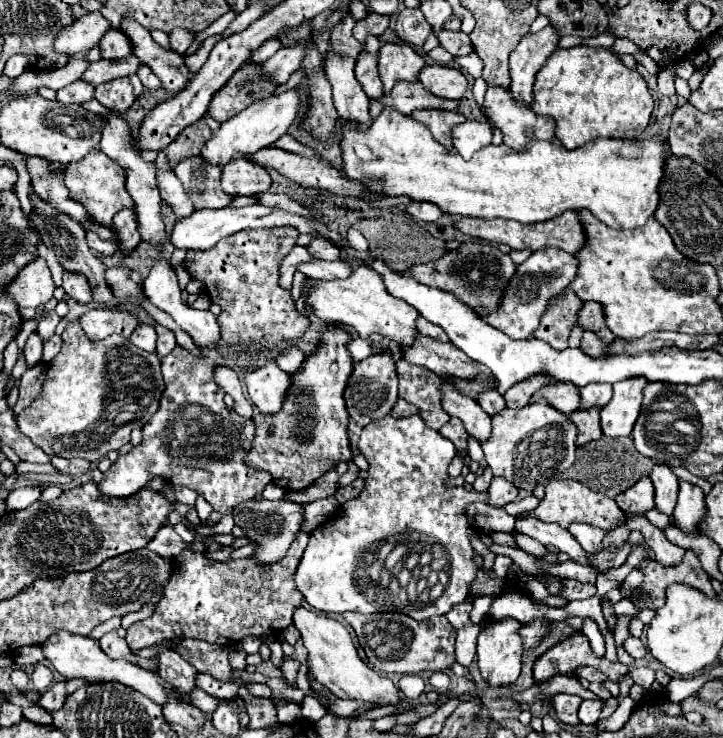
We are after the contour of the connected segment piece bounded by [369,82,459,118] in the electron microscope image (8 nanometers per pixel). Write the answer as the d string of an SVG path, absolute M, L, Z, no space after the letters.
M397 82L389 94L383 94L379 100L369 102L369 112L373 118L379 116L385 104L397 108L401 114L409 116L417 108L439 108L439 110L457 110L459 100L437 98L427 92L419 82Z

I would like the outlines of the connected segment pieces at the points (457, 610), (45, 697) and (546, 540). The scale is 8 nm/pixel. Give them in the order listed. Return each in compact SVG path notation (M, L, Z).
M465 600L465 602L461 602L461 604L457 604L457 606L453 606L447 614L445 614L445 618L455 626L455 628L461 628L461 626L465 626L465 624L471 624L469 622L469 612L471 612L471 602L469 600Z
M55 682L45 694L41 694L37 706L41 706L47 712L55 712L65 702L65 682Z
M525 512L521 518L515 522L515 532L525 534L533 540L539 540L541 544L553 544L559 548L559 552L567 552L575 562L587 566L587 552L579 546L579 542L569 534L569 530L563 530L557 524L545 524L535 518L533 512Z

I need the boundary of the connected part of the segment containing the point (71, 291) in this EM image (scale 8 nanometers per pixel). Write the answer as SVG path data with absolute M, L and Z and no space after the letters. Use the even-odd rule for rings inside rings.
M67 270L63 272L63 290L81 304L87 304L93 300L87 278L77 272L67 272Z

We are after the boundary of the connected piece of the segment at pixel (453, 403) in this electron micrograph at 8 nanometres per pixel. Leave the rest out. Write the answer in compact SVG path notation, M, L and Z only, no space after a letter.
M441 384L441 406L449 416L463 422L465 430L479 442L491 432L491 416L469 396L461 394L453 384Z

